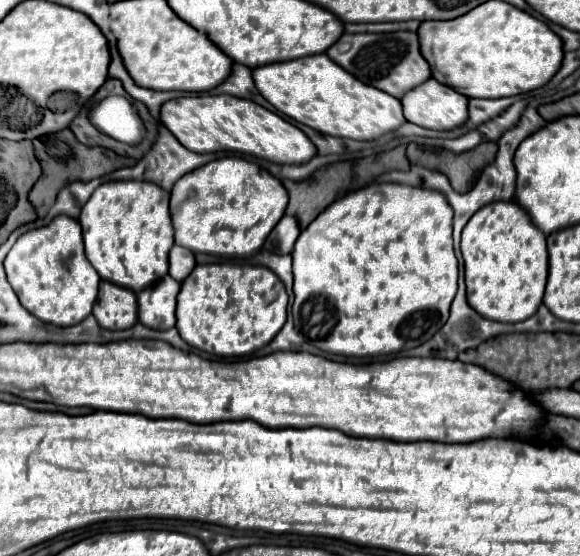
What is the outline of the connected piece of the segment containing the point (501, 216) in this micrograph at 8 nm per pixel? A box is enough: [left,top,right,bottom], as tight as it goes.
[461,202,547,322]

